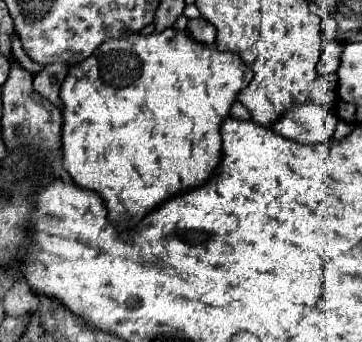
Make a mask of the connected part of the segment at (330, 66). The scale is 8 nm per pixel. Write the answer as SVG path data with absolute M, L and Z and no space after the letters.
M325 41L323 51L321 51L321 59L319 59L319 65L317 65L317 73L319 75L333 75L339 67L341 51L343 51L343 43Z

